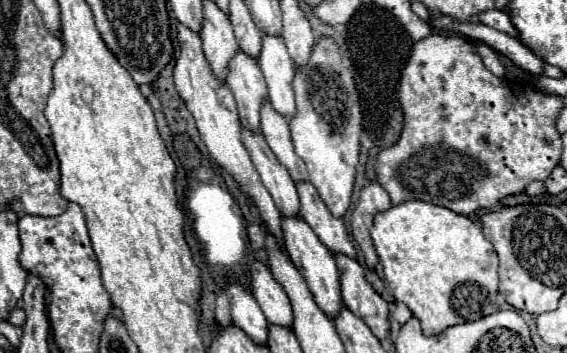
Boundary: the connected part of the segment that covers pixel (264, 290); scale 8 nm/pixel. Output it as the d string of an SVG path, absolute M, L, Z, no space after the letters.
M264 263L250 265L252 275L252 295L258 301L268 323L292 329L292 305L280 283L272 277Z

